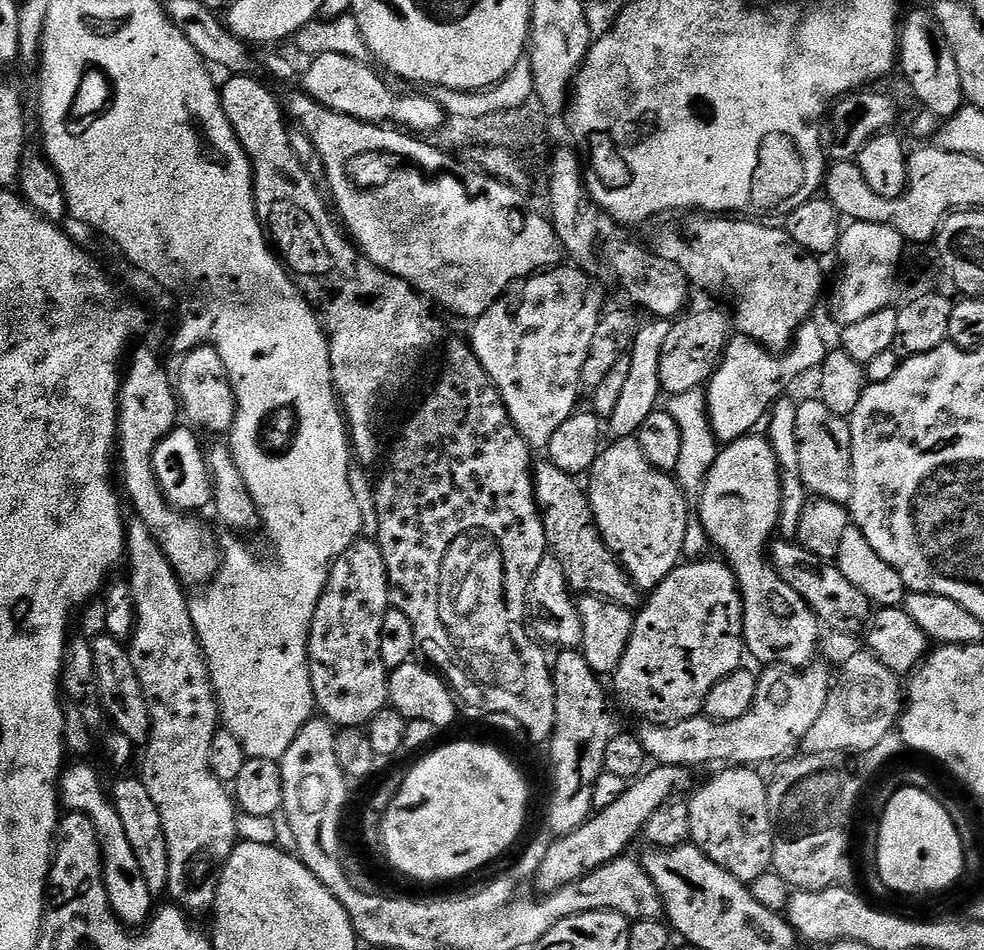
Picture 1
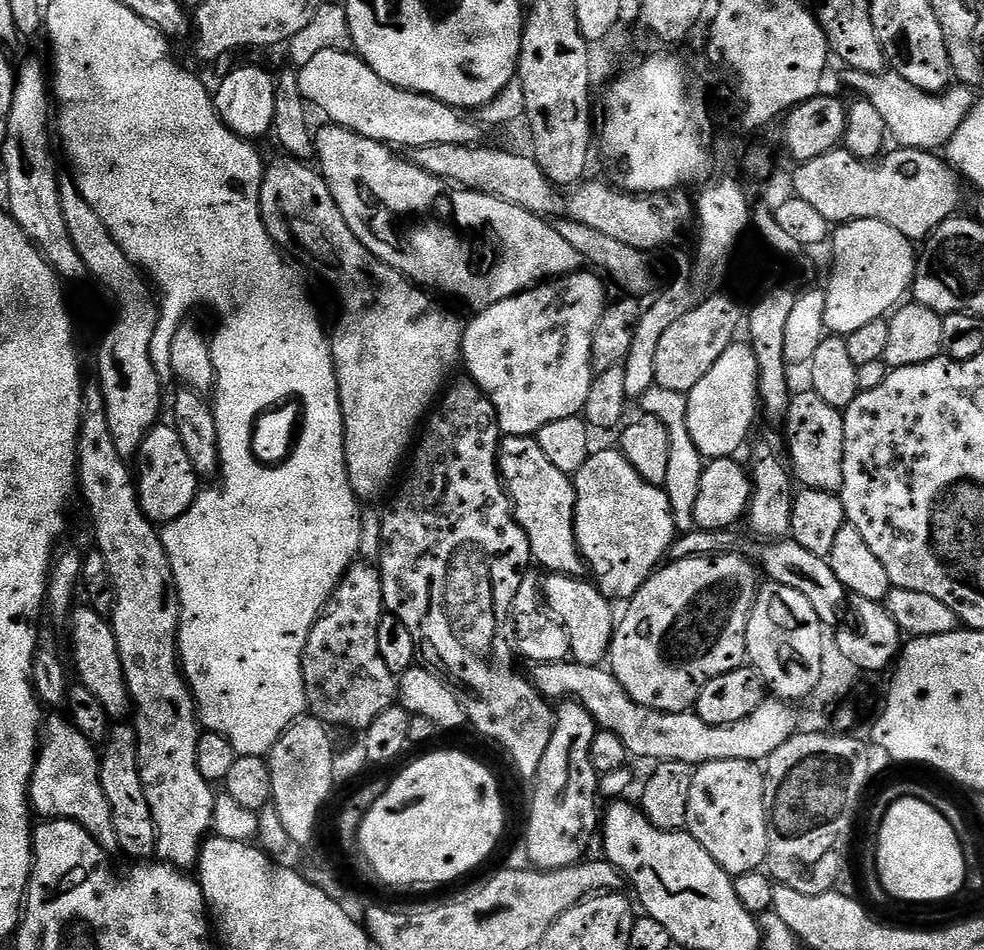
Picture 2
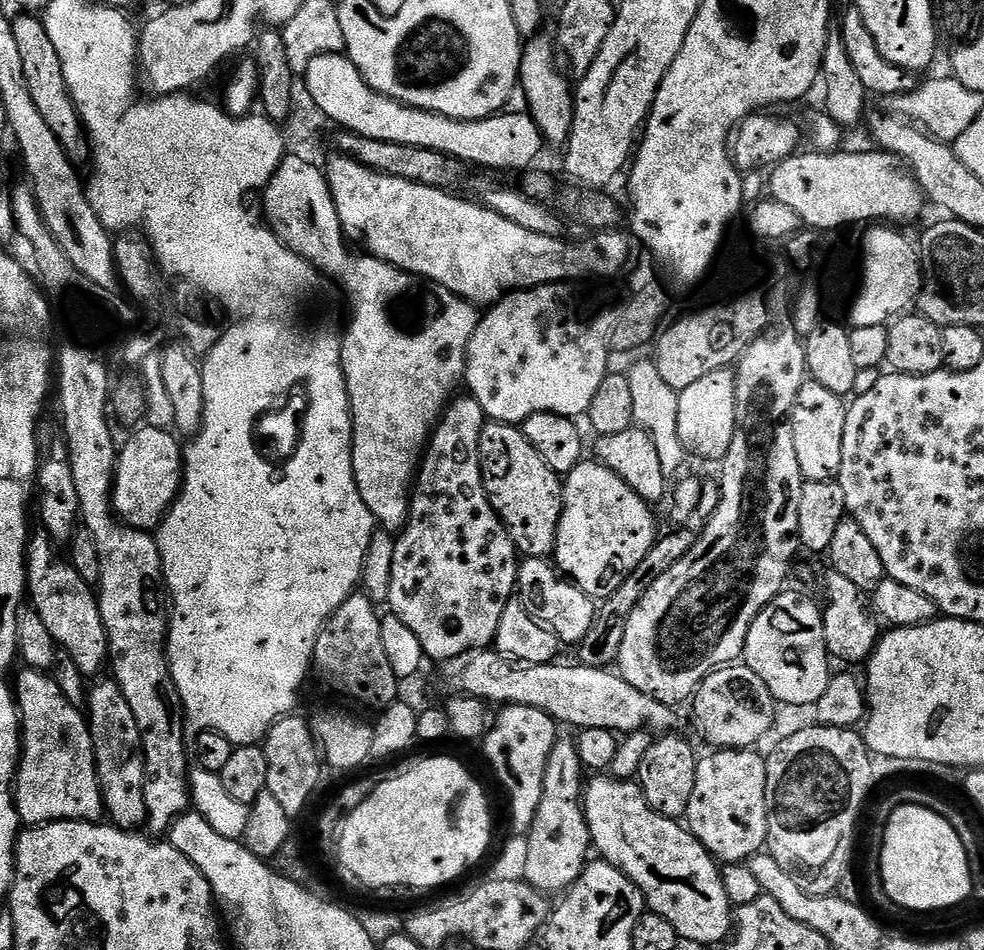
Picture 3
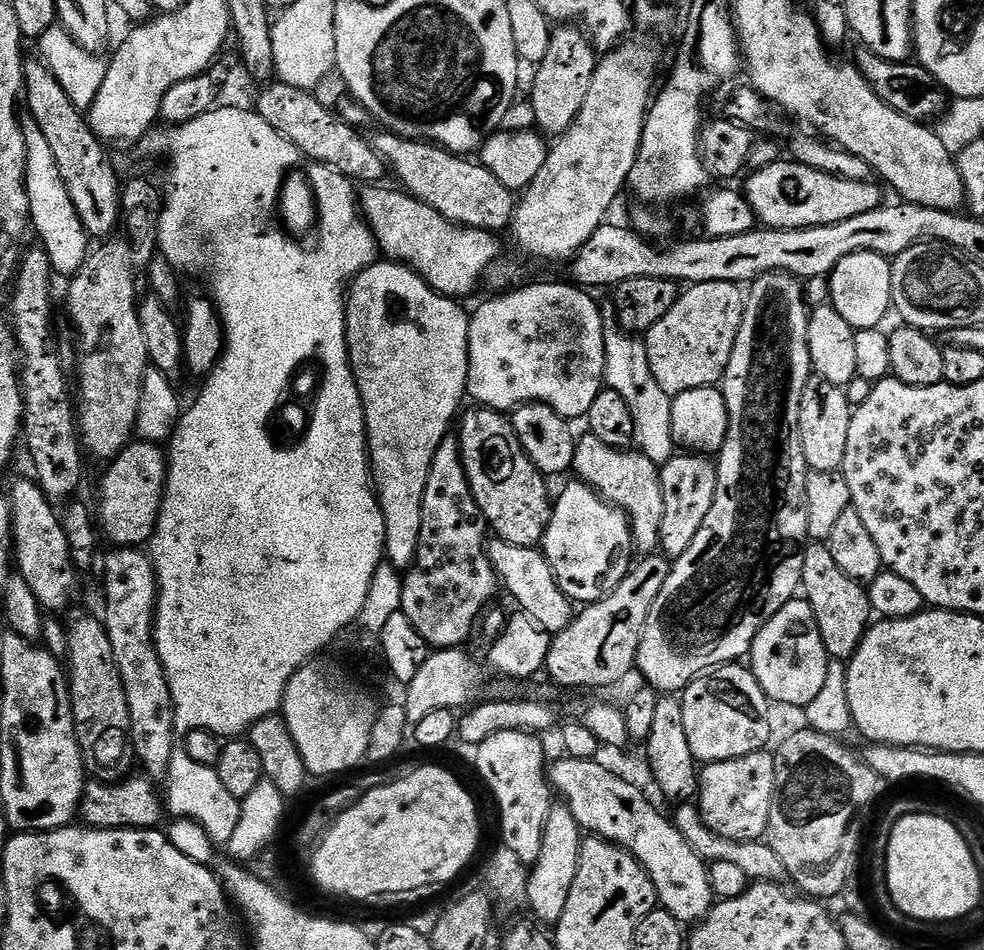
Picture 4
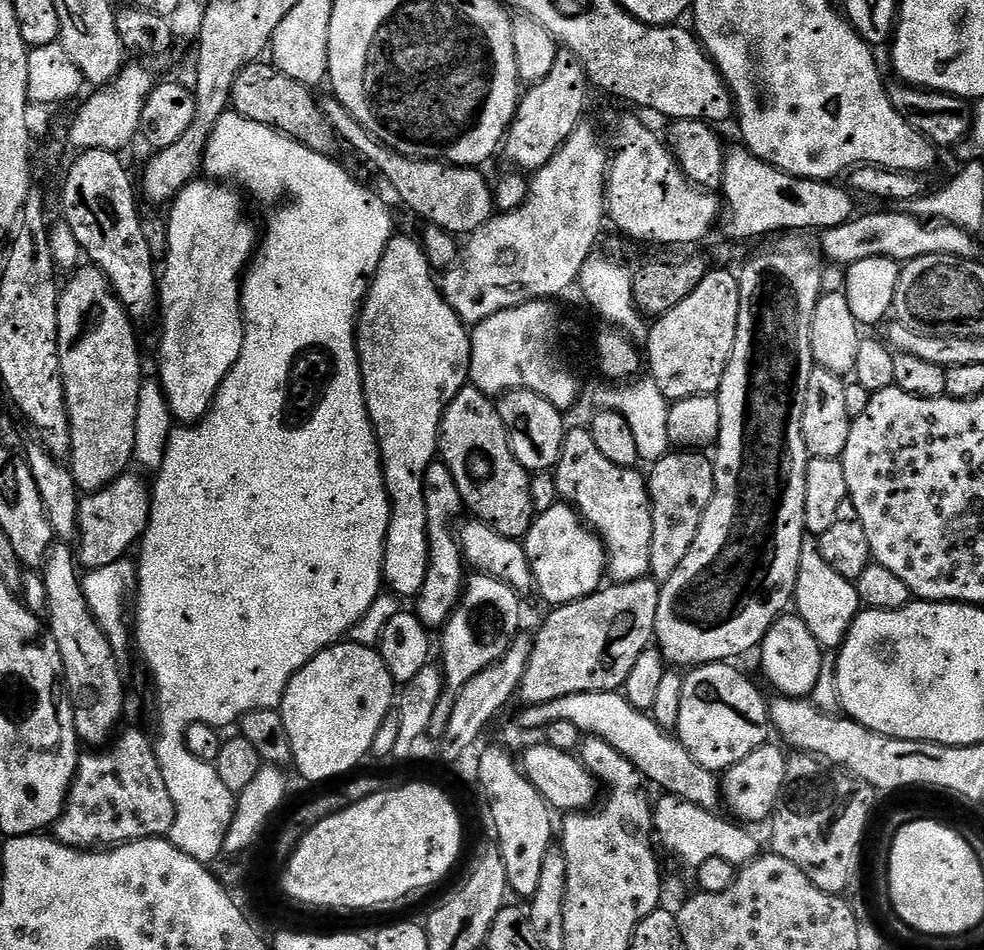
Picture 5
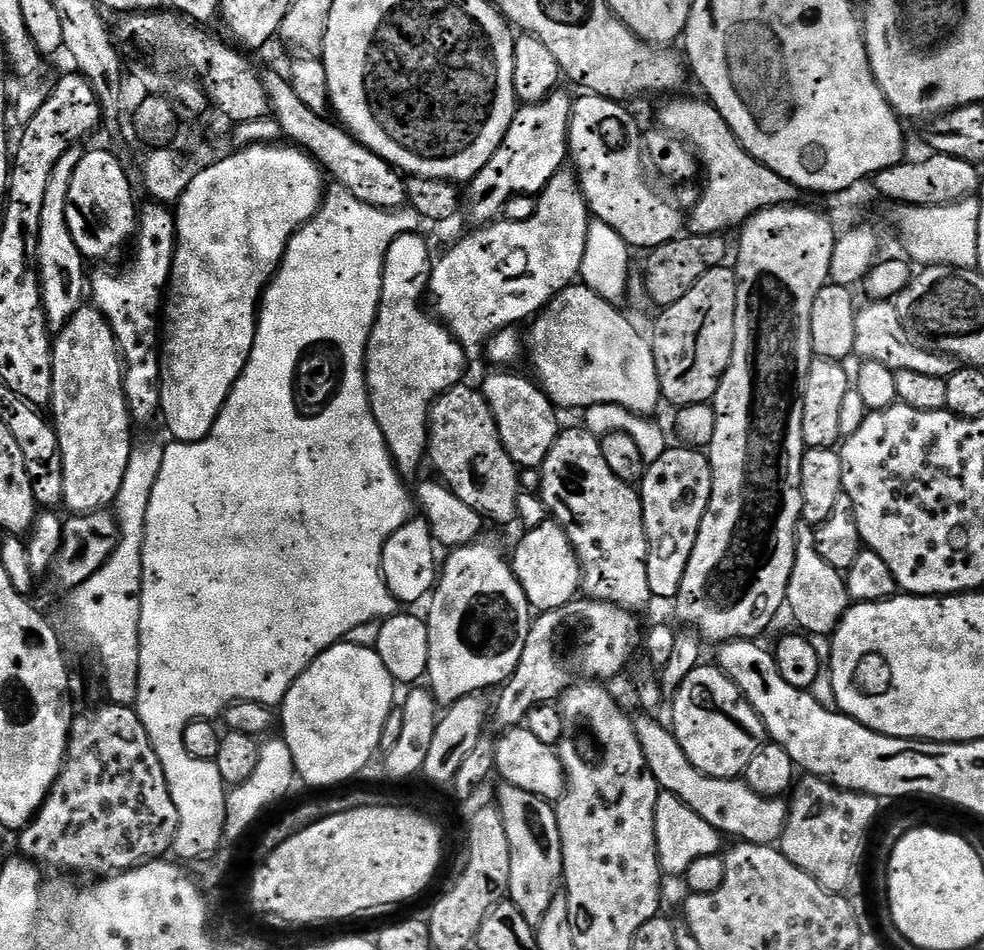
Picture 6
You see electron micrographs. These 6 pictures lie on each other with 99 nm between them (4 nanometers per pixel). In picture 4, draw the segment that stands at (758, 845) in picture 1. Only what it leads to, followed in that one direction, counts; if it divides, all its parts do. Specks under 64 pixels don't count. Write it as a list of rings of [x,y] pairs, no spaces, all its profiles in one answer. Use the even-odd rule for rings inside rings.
[[[765,750],[703,765],[698,772],[698,807],[704,825],[734,842],[759,840],[768,831],[770,802],[774,798],[776,757]]]

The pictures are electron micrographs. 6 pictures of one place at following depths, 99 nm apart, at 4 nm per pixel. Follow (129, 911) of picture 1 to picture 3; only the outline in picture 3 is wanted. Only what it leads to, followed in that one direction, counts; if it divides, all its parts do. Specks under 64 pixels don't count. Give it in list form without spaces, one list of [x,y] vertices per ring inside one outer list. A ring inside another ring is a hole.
[[[24,670],[17,680],[15,677],[14,696],[22,717],[22,755],[14,785],[21,821],[28,826],[39,826],[52,823],[54,818],[103,817],[106,809],[96,773],[96,747],[85,713],[67,700],[58,682],[46,672]]]

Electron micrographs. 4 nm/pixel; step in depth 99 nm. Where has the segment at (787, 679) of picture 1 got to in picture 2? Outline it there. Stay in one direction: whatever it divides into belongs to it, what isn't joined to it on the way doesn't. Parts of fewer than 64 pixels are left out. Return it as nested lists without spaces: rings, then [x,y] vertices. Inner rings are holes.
[[[561,662],[558,664],[537,664],[531,670],[533,672],[530,672],[530,676],[536,689],[546,698],[551,698],[556,702],[563,701],[565,698],[579,700],[580,704],[586,706],[588,712],[596,719],[597,725],[601,729],[618,734],[618,738],[622,738],[628,753],[633,757],[645,756],[646,759],[652,760],[651,762],[678,760],[693,766],[699,766],[711,760],[725,760],[726,758],[764,762],[767,761],[770,754],[774,754],[774,750],[778,750],[778,746],[782,746],[782,742],[786,742],[798,731],[798,712],[797,710],[795,712],[792,709],[795,707],[784,698],[765,698],[758,706],[758,710],[754,710],[754,714],[750,714],[742,722],[714,726],[702,722],[702,718],[692,710],[659,712],[653,708],[647,708],[634,698],[630,698],[630,694],[622,686],[622,682],[618,682],[616,675],[604,666]]]

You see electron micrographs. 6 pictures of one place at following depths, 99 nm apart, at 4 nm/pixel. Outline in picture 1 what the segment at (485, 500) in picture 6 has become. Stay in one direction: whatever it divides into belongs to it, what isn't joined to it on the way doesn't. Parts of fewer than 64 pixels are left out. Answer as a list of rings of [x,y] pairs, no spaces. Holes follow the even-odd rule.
[[[551,462],[537,463],[534,468],[536,505],[544,517],[544,533],[551,555],[562,566],[569,589],[576,594],[601,596],[623,608],[635,609],[638,589],[620,565],[616,555],[608,549],[596,525],[588,493],[575,476],[558,470]]]

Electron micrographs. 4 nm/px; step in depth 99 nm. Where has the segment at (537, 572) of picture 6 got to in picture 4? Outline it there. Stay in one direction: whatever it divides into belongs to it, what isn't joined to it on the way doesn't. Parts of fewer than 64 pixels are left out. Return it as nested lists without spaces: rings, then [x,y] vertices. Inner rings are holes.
[[[575,483],[566,485],[560,497],[555,497],[542,551],[569,600],[587,606],[611,594],[628,577],[634,564],[634,545],[625,512],[603,500],[587,484]]]

